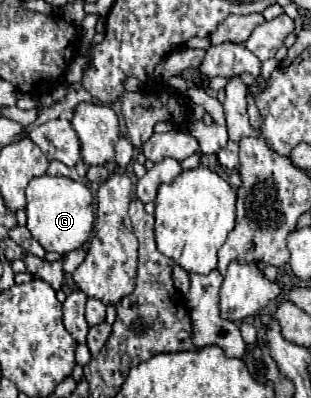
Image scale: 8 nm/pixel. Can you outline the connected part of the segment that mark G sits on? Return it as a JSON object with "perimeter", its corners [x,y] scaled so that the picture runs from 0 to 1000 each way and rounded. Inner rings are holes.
{"perimeter":[[[122,442],[96,452],[84,472],[84,503],[84,573],[96,578],[103,598],[135,613],[148,633],[212,638],[251,628],[264,613],[283,608],[302,563],[302,528],[296,487],[277,462],[193,442]]]}

